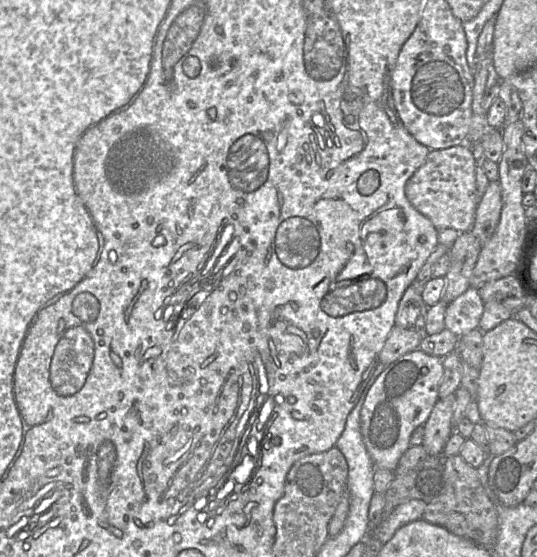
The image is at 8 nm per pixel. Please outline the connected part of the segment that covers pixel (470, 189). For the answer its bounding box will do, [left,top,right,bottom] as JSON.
[405,144,478,233]

